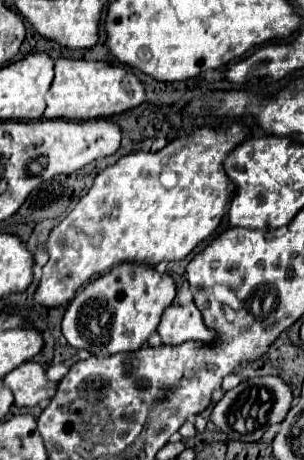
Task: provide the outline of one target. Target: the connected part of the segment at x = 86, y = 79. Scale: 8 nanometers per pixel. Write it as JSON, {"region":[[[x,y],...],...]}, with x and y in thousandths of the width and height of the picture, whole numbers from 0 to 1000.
{"region":[[[191,126],[184,130],[184,165],[151,204],[151,243],[158,261],[303,261],[303,257],[355,257],[368,248],[414,243],[474,222],[474,187],[454,165],[401,143],[362,143],[349,135],[296,135],[296,130],[237,130]]]}

